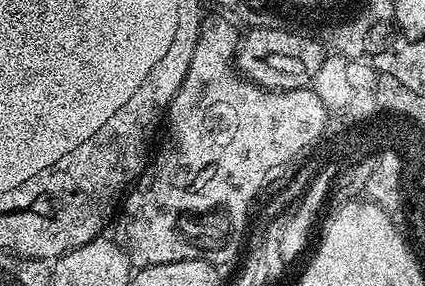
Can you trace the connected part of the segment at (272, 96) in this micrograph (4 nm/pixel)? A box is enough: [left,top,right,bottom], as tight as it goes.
[115,19,330,269]

